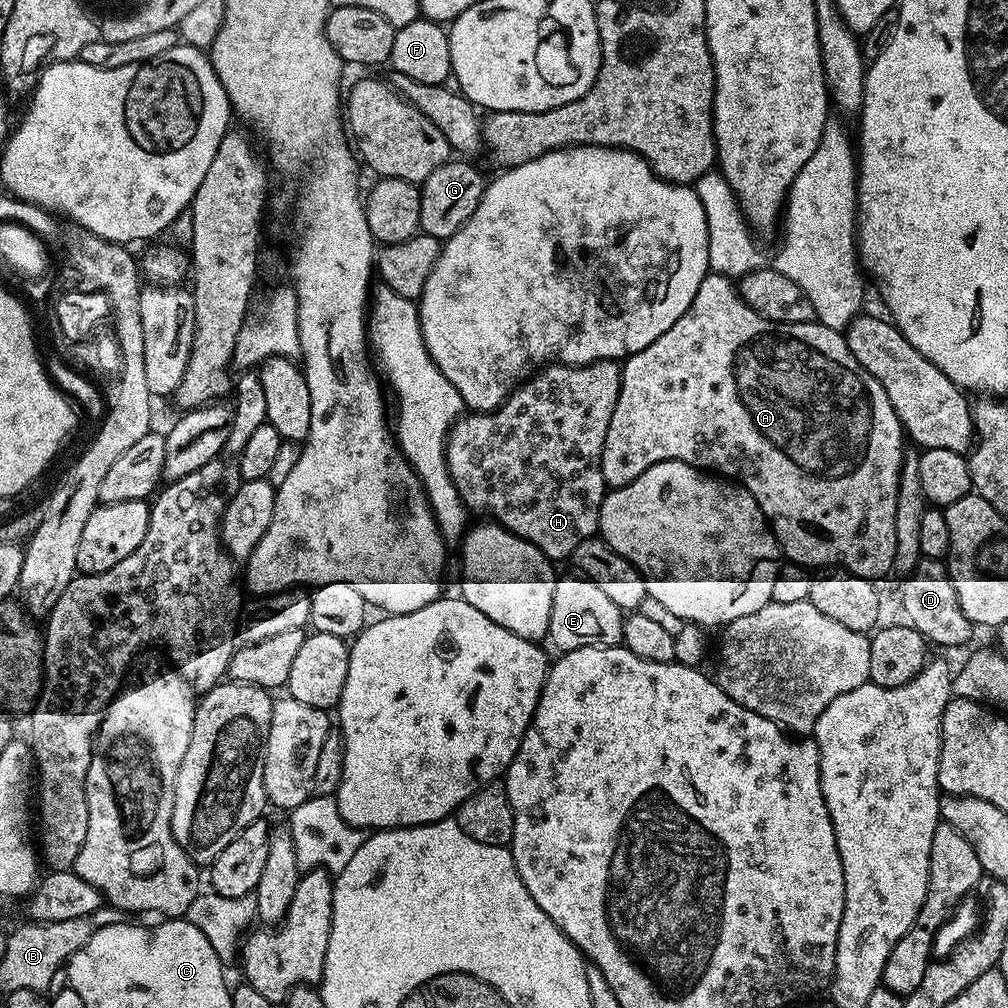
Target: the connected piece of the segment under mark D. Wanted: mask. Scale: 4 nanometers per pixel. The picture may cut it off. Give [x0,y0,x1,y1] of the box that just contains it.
[900,559,974,648]

